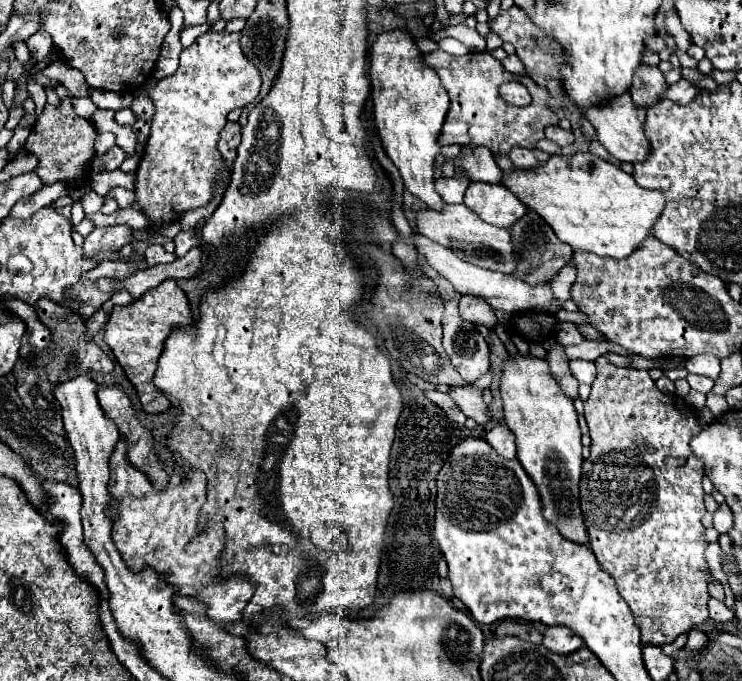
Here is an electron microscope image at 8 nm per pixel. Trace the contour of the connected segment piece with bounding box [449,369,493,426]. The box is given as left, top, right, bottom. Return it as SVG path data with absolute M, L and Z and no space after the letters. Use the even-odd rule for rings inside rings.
M489 369L477 382L473 384L465 384L465 386L455 386L449 390L449 396L453 398L453 402L457 404L457 408L467 416L473 418L477 424L487 424L491 422L489 416L489 408L485 406L481 394L483 390L489 387L493 379L493 371Z

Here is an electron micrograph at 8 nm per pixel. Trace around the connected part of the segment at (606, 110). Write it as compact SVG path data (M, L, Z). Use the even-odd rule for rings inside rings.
M629 92L625 96L617 96L617 100L609 100L605 104L599 104L597 108L589 108L585 114L589 124L593 124L597 132L597 140L605 146L605 150L619 162L641 162L649 154L649 140L645 138L643 132L643 122L645 122L645 110L637 108L633 104Z

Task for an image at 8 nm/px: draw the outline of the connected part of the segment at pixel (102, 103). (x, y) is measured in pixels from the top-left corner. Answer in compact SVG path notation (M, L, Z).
M93 90L91 100L98 108L118 111L130 108L133 96L113 91Z

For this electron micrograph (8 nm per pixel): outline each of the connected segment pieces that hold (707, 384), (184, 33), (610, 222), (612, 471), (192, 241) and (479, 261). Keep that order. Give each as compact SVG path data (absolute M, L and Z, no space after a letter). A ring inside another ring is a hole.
M689 374L687 376L687 382L693 390L699 390L703 394L709 394L711 392L711 386L713 386L713 380L711 378L705 378L705 376L699 376L699 374Z
M185 26L181 30L181 44L183 44L183 48L189 48L207 30L209 30L209 26Z
M577 152L573 156L551 156L545 164L529 170L513 168L509 174L503 172L499 180L509 188L525 206L537 214L553 228L557 238L569 244L573 250L587 250L597 256L627 258L651 232L653 222L665 208L665 194L657 190L641 188L631 174L625 174L617 166L601 160L591 152Z
M597 358L597 378L591 384L591 394L585 400L585 420L589 426L589 436L591 436L591 456L587 460L583 460L583 474L581 474L581 512L583 512L583 520L585 520L585 528L587 528L587 536L589 536L589 544L591 550L595 552L599 564L603 566L603 570L607 574L611 574L617 582L619 594L625 598L625 602L629 604L631 612L635 614L635 622L641 628L641 642L643 644L669 644L673 642L679 634L689 632L693 626L701 624L703 620L707 620L709 610L707 610L707 600L709 600L709 592L707 592L707 584L713 578L713 574L709 572L709 566L705 562L705 546L707 542L703 540L703 532L705 528L701 526L701 516L705 514L705 506L703 506L703 488L701 488L701 480L705 474L705 468L701 464L701 460L697 456L693 456L691 452L691 438L701 432L701 426L697 422L699 412L691 406L687 406L681 398L671 396L671 394L663 394L661 390L657 390L655 382L651 380L651 376L647 374L647 370L635 370L635 368L621 368L611 364L607 358Z
M181 230L175 238L175 254L177 256L185 256L191 248L199 246L199 238L197 238L197 232L195 230Z
M447 204L441 212L433 208L423 208L417 210L417 226L415 230L433 242L453 250L457 256L463 260L469 260L469 264L487 268L487 270L497 270L497 272L513 272L517 264L517 254L513 252L513 242L509 238L509 230L491 226L477 218L475 212L471 212L465 204Z

